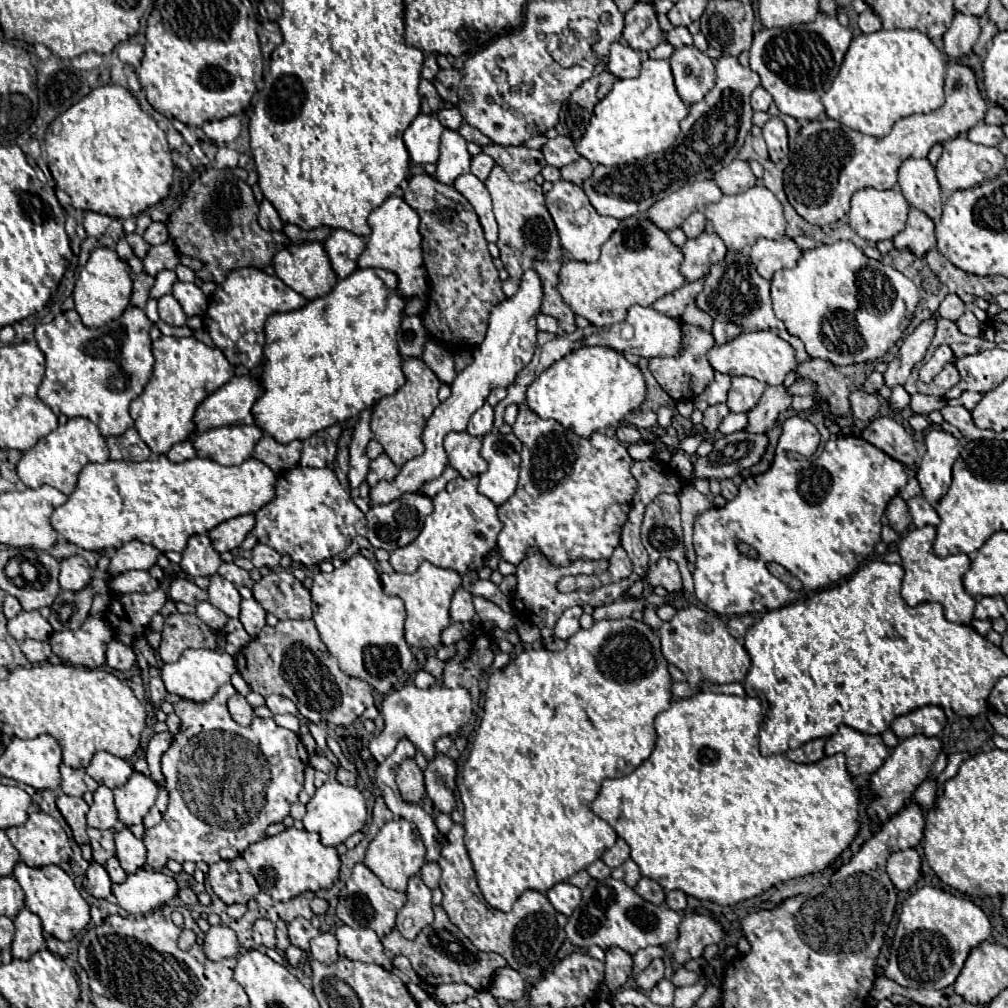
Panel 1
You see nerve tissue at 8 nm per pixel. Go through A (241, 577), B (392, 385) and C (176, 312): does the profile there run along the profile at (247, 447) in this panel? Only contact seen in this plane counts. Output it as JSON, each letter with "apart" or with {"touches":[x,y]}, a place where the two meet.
{"A":"apart","B":{"touches":[261,427]},"C":"apart"}

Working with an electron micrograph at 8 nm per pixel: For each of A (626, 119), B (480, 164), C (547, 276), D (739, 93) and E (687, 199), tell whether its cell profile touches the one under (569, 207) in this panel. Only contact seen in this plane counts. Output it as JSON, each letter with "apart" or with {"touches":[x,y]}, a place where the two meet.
{"A":"apart","B":"apart","C":{"touches":[554,225]},"D":{"touches":[594,208]},"E":"apart"}

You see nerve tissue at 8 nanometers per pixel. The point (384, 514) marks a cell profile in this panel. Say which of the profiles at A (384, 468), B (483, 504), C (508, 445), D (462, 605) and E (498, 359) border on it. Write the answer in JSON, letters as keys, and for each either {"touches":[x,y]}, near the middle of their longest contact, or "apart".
{"A":"apart","B":{"touches":[420,530]},"C":"apart","D":"apart","E":{"touches":[396,498]}}

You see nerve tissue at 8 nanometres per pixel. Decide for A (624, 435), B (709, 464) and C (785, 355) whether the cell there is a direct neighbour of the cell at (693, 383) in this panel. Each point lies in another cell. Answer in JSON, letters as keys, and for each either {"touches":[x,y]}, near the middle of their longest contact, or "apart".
{"A":"apart","B":"apart","C":{"touches":[709,361]}}

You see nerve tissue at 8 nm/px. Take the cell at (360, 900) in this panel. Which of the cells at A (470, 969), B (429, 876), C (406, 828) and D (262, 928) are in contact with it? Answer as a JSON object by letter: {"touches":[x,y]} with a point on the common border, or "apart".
{"A":{"touches":[389,933]},"B":"apart","C":{"touches":[381,880]},"D":"apart"}

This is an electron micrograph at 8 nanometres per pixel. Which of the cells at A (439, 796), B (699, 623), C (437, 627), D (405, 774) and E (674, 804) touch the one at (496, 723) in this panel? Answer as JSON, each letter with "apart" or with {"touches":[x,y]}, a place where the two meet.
{"A":{"touches":[458,778]},"B":{"touches":[660,647]},"C":"apart","D":"apart","E":{"touches":[627,774]}}

